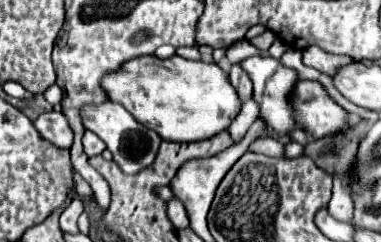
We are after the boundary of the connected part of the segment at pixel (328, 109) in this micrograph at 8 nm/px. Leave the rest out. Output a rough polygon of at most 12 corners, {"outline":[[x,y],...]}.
{"outline":[[302,80],[292,96],[298,124],[324,138],[350,128],[320,82]]}

